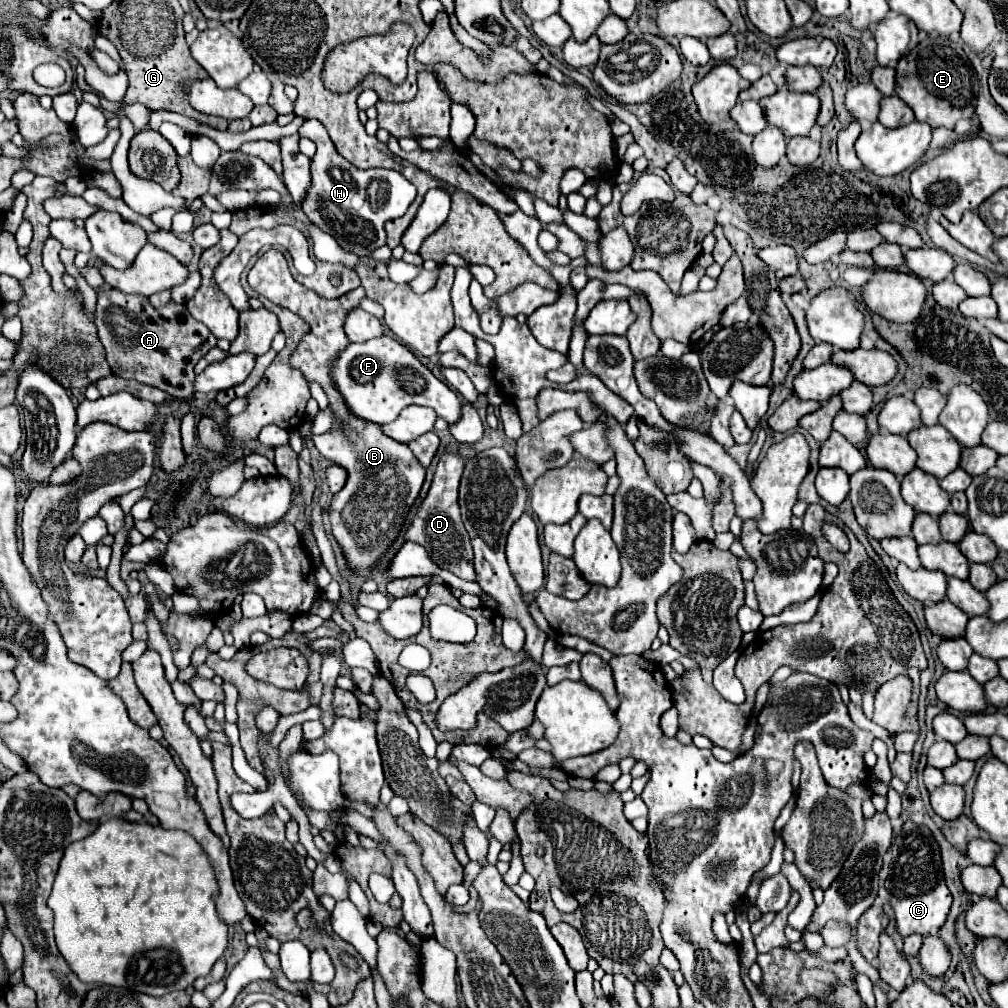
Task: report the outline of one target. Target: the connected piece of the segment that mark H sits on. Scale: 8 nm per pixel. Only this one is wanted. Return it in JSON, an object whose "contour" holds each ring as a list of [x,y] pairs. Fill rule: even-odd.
{"contour":[[[308,119],[300,127],[300,135],[316,143],[316,155],[310,165],[310,189],[302,199],[302,211],[324,233],[332,235],[340,247],[358,257],[368,257],[374,249],[386,243],[384,223],[388,219],[402,217],[416,197],[416,187],[402,177],[398,171],[390,169],[358,169],[348,163],[334,147],[324,125],[316,119]]]}

